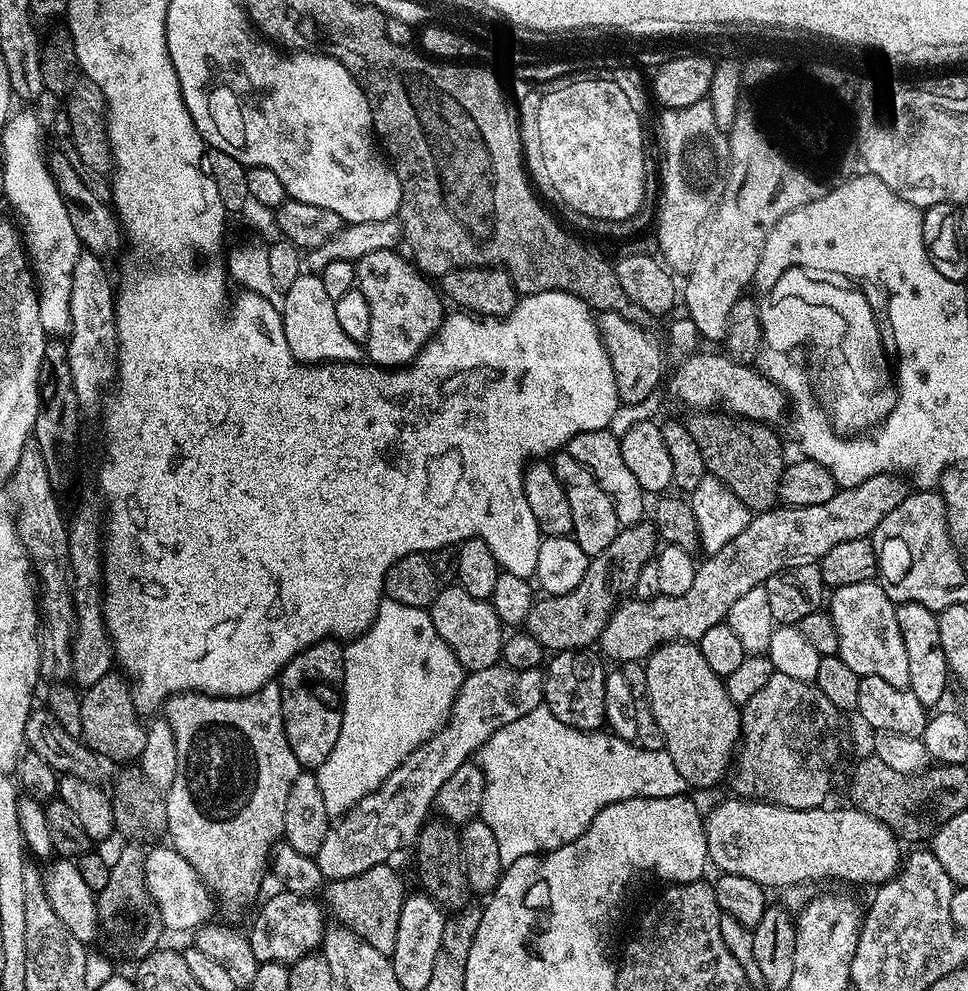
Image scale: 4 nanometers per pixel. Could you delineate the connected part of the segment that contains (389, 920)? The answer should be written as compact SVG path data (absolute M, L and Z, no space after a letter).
M391 863L370 866L370 870L354 874L352 878L333 880L323 889L329 910L343 927L370 942L374 950L389 954L394 950L394 938L398 938L398 914L402 914L406 895L399 874L392 867Z

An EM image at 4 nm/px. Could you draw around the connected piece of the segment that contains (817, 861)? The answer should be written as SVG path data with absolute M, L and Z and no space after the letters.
M747 798L731 799L722 801L712 813L707 813L704 821L708 859L711 867L713 869L715 867L720 868L716 870L719 870L723 874L742 874L742 878L754 878L754 882L758 882L765 890L773 890L772 888L788 888L791 884L804 884L807 880L824 880L827 876L833 876L836 880L849 880L852 884L872 884L871 886L879 886L885 884L887 880L892 879L900 870L902 863L902 851L900 852L900 847L902 847L901 841L885 824L878 822L878 818L870 818L870 814L866 814L862 810L851 806L845 806L845 808L832 808L833 806L782 808L779 804L753 802Z

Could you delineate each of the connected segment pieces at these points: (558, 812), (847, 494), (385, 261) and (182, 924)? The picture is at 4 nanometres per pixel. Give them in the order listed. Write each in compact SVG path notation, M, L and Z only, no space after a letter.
M547 706L530 710L530 714L525 714L524 717L518 718L518 722L512 722L493 734L480 747L478 751L478 763L486 778L486 794L482 794L482 810L480 811L479 819L484 820L486 826L490 826L490 831L492 831L494 839L498 842L498 858L502 858L502 862L506 866L518 862L518 858L539 856L546 852L553 852L555 848L560 848L564 844L574 842L586 830L586 826L590 826L590 822L594 822L596 815L606 806L632 798L667 798L667 796L679 796L686 788L682 774L678 774L678 770L674 770L674 762L668 752L663 750L646 750L637 746L631 740L623 740L612 735L611 731L608 730L601 731L596 735L580 732L577 728L566 726L566 722L558 722L558 718L554 718L554 714Z
M883 472L858 482L858 486L840 488L834 494L834 498L830 498L830 502L825 504L798 506L797 508L777 506L768 509L767 512L755 513L749 519L746 530L742 530L742 534L738 534L738 538L734 538L734 542L730 542L722 550L709 555L708 561L697 567L694 583L690 585L690 590L686 590L686 594L681 596L658 595L650 600L621 599L608 615L606 626L600 634L598 648L601 648L610 659L620 660L621 665L626 665L643 661L662 644L699 642L702 634L706 634L706 630L710 630L710 626L718 626L727 621L730 606L734 606L734 602L738 602L738 598L742 598L742 594L763 586L778 570L789 568L795 564L819 562L827 552L834 550L834 546L838 546L838 542L850 542L850 538L871 537L878 522L882 522L882 518L886 518L886 514L890 514L890 510L894 510L894 506L898 506L898 502L907 498L909 491L909 485L899 475Z
M396 248L373 250L355 261L356 287L366 294L366 303L370 305L366 356L371 363L389 370L412 363L439 332L446 315L445 309L440 309L441 297L437 289L428 285L431 283L418 273L407 255L399 256L398 253Z
M155 845L145 853L144 881L147 890L158 906L159 916L167 931L193 931L213 917L212 910L216 908L213 895L186 858L182 858L175 848L162 845Z

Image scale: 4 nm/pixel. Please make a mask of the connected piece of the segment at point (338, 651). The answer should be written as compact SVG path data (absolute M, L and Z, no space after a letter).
M334 639L320 640L299 652L278 677L282 694L282 718L286 738L290 742L290 750L294 750L294 758L298 758L301 769L315 770L330 758L330 750L334 750L334 742L338 742L338 734L342 730L342 714L344 713L344 649L341 641Z

